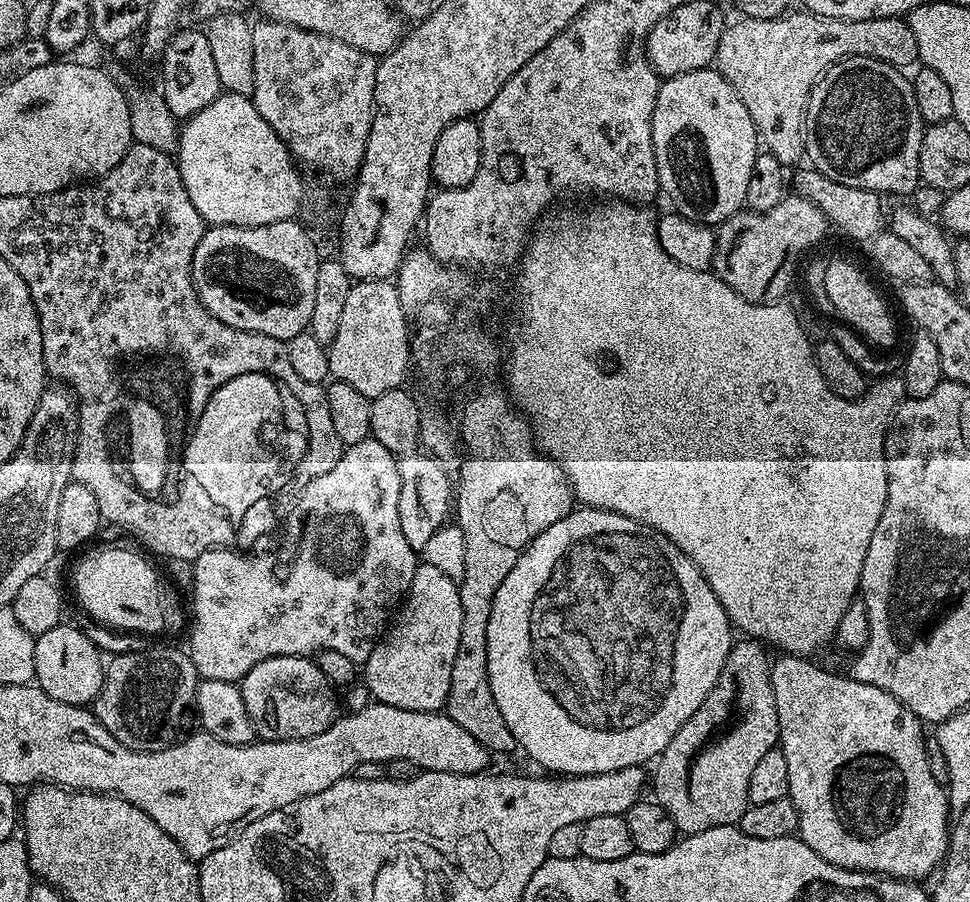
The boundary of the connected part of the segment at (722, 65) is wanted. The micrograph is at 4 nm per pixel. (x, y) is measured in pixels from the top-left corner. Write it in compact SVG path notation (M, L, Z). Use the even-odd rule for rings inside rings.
M792 10L769 20L740 18L737 19L737 24L729 23L718 42L714 61L716 71L722 74L722 78L726 78L726 82L730 82L738 98L742 98L742 106L750 110L750 118L756 127L759 143L767 152L774 154L778 162L786 166L796 163L799 165L805 159L804 112L808 108L812 87L830 66L834 66L840 60L847 60L850 56L865 56L881 60L901 70L908 70L908 67L911 69L918 60L918 42L910 30L907 19L883 16L869 20L839 20L807 10L796 11Z

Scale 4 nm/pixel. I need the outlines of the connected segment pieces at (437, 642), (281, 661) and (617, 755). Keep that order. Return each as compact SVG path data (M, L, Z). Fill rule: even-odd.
M417 563L402 607L395 613L387 631L376 641L368 661L362 665L362 680L368 686L371 699L386 706L398 706L402 710L441 711L447 705L450 694L450 670L454 670L458 638L462 638L462 598L459 583L446 578L446 574L442 574L442 570L437 570L434 566Z
M306 656L266 658L266 662L258 662L258 666L254 666L239 685L242 702L246 702L246 714L250 714L250 722L256 728L257 737L262 740L310 738L314 734L322 734L322 730L331 726L338 715L337 689L328 681L326 674L318 670L315 659Z
M580 506L566 518L554 522L554 526L542 530L542 534L532 540L518 562L514 562L514 570L506 574L506 582L498 586L498 594L494 594L486 630L490 690L494 694L494 702L498 702L498 711L502 713L502 718L506 718L506 726L510 726L510 734L514 734L519 751L524 751L534 763L541 764L544 767L541 769L549 773L589 776L644 766L647 760L655 761L660 752L666 750L670 738L674 738L690 714L702 706L718 682L718 674L722 674L722 666L734 643L732 635L732 622L722 602L718 602L714 590L710 590L710 582L702 578L698 566L694 566L691 558L678 550L670 538L655 532L649 524L634 522L634 518L626 518L610 510Z

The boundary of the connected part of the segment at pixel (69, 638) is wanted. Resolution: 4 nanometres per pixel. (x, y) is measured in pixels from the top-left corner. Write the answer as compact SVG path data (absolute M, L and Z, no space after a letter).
M68 622L46 630L46 634L35 637L36 641L36 675L35 683L50 698L67 704L91 705L98 690L104 685L105 657L100 657L96 644L80 628Z

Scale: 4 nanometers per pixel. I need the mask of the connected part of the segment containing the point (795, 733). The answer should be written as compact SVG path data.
M780 654L777 657L777 660L775 657L771 661L771 666L772 689L780 723L778 746L786 754L786 770L790 774L788 796L798 810L799 839L804 840L806 846L810 846L810 850L814 850L814 854L826 858L826 862L839 868L849 868L851 872L874 872L881 876L891 876L893 880L911 880L913 882L923 881L923 876L930 875L932 871L935 873L948 855L950 809L945 785L939 784L934 778L934 774L930 774L929 756L925 748L926 734L920 729L922 727L920 717L914 715L902 702L898 702L898 698L894 698L894 694L890 694L886 690L878 690L878 686L858 682L848 674L839 676L836 672L827 672L826 669L812 664L816 662L803 656Z

